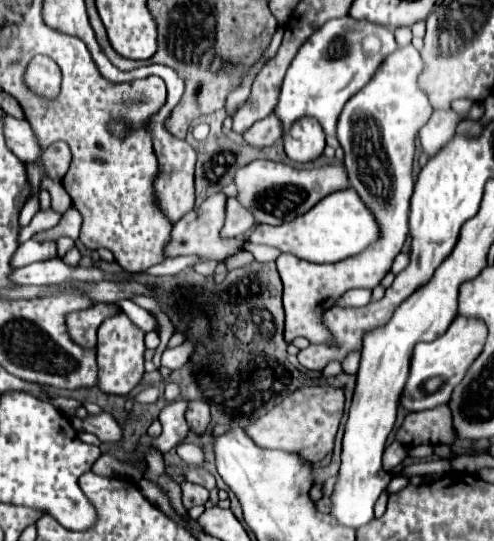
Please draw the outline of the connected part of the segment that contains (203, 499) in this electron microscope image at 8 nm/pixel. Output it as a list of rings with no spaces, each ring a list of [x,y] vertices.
[[[185,481],[181,485],[181,491],[183,491],[183,505],[185,505],[185,509],[191,509],[195,505],[205,505],[209,501],[209,491],[205,487],[201,487],[201,485]]]

